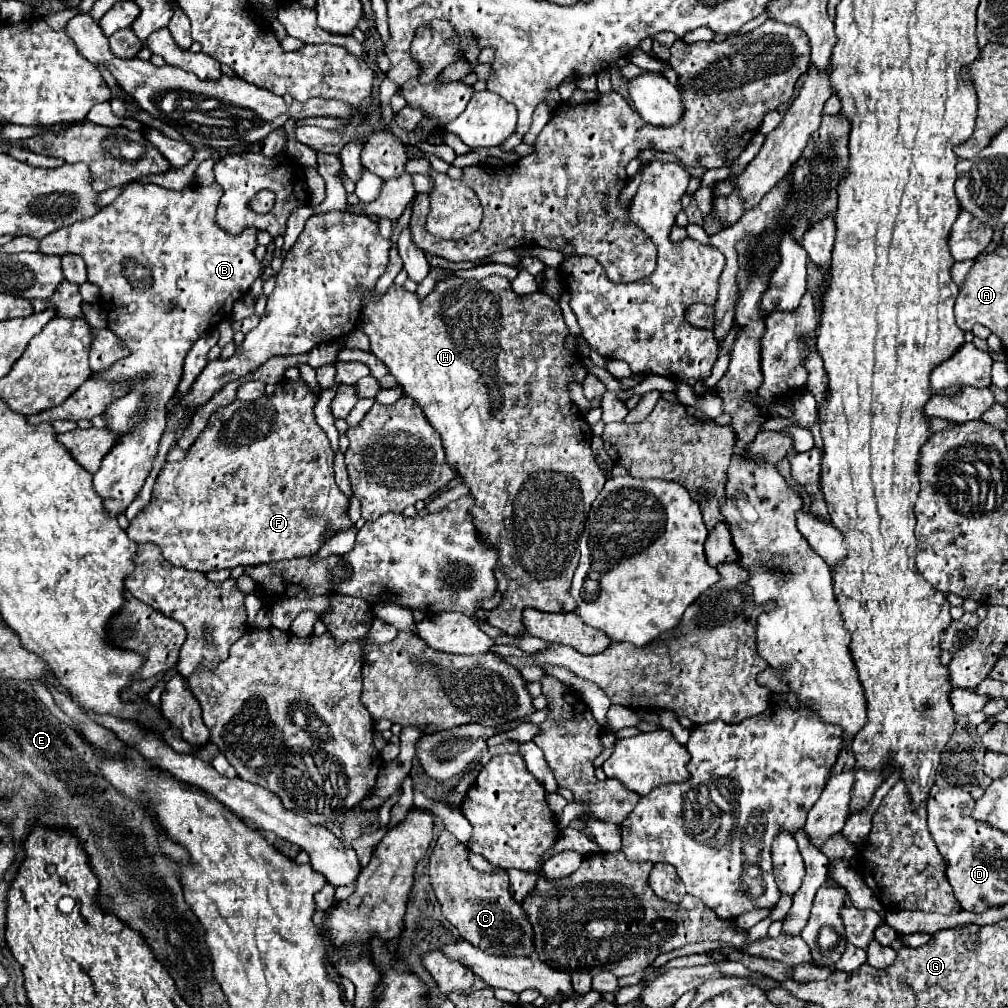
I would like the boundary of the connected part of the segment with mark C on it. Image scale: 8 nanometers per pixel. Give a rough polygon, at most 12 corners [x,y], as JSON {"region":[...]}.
{"region":[[446,829],[430,883],[462,939],[532,955],[508,871],[482,873]]}

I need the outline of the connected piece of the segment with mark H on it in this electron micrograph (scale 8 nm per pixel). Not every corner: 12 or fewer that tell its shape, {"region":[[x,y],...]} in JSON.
{"region":[[542,291],[366,293],[370,351],[498,551],[488,625],[572,613],[606,477]]}

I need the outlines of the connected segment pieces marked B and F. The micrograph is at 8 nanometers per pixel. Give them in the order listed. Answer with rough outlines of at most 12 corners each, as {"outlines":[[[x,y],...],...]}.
{"outlines":[[[128,183],[40,253],[74,253],[132,351],[92,481],[152,471],[186,353],[264,273],[222,187]],[[318,395],[210,415],[126,531],[208,573],[350,529]]]}

